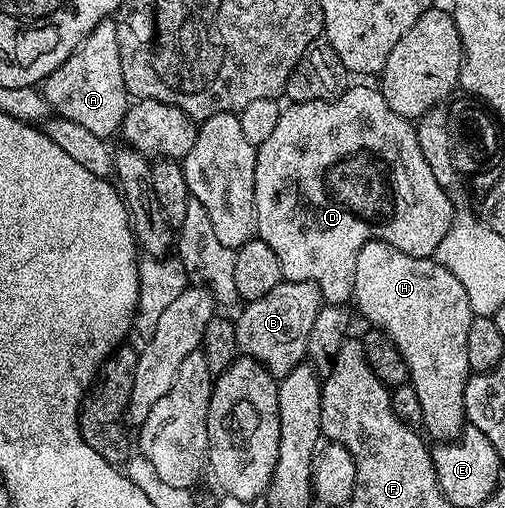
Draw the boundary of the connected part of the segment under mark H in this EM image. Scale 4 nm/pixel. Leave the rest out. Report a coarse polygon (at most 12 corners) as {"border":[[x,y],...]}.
{"border":[[368,242],[352,301],[409,369],[433,440],[466,425],[471,295]]}

